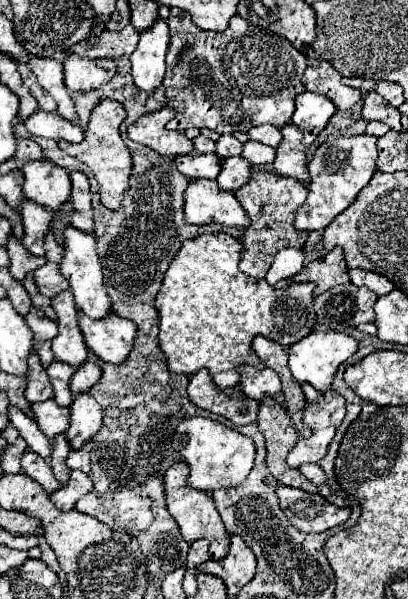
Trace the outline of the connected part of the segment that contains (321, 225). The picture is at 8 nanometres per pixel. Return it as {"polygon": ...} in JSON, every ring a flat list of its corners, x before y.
{"polygon":[[368,134,332,138,320,144,308,162,308,172,310,172,308,198,296,210,294,228,298,232,324,230,332,218,336,218,350,204,354,204,358,192,370,182,376,170,374,160,376,160,376,138]]}

